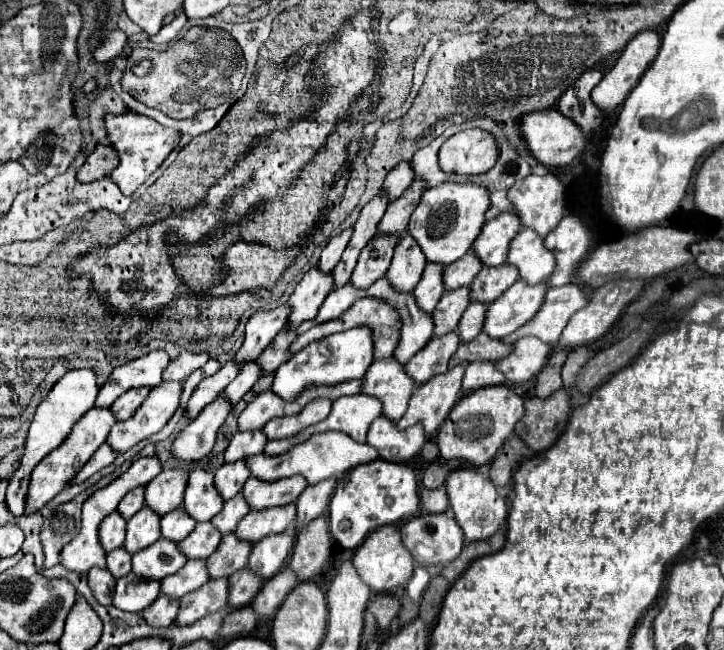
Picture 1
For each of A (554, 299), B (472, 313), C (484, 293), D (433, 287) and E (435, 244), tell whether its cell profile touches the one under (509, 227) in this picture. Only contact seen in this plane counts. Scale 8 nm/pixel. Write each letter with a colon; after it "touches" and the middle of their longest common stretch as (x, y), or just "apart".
A: apart
B: apart
C: touches (495, 265)
D: apart
E: touches (478, 235)

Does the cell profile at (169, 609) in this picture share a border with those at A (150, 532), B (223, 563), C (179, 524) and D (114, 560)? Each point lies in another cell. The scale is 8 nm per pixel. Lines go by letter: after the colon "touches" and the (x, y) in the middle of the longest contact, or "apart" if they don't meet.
A: apart
B: apart
C: apart
D: apart

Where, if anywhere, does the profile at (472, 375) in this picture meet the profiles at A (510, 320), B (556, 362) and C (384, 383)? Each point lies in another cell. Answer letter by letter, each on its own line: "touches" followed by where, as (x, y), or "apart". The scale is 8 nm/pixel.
A: apart
B: apart
C: apart

